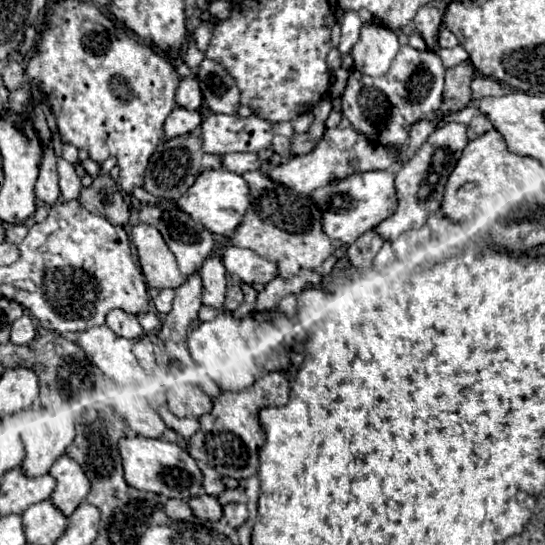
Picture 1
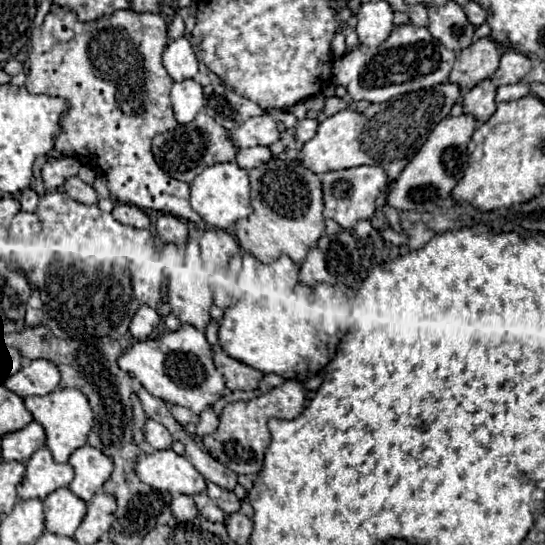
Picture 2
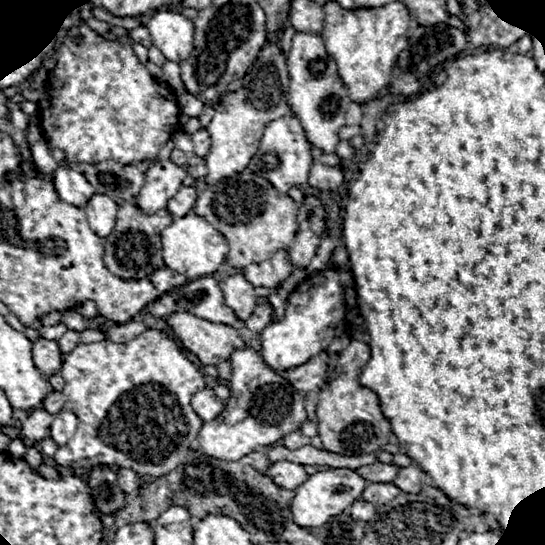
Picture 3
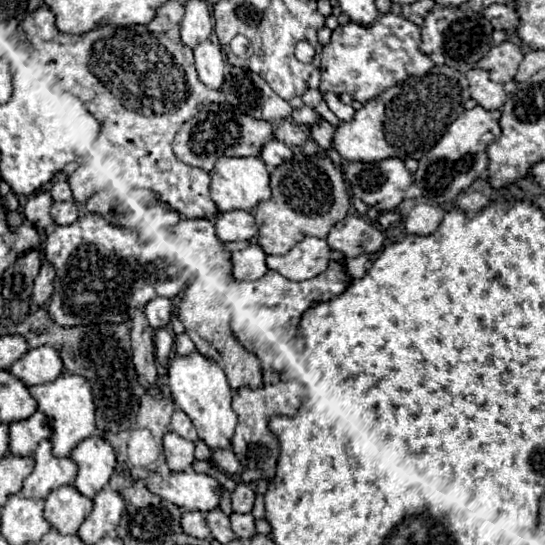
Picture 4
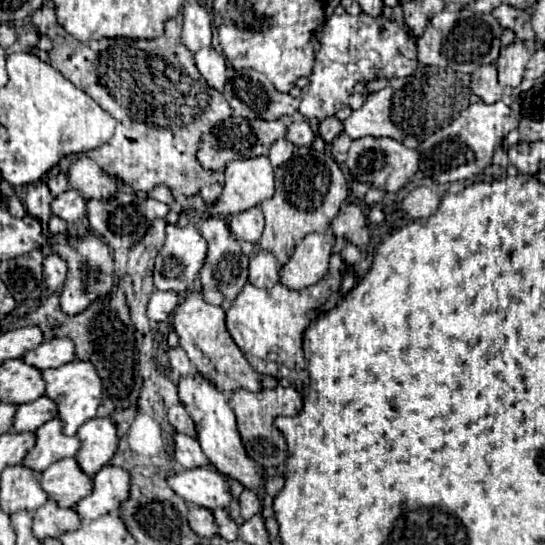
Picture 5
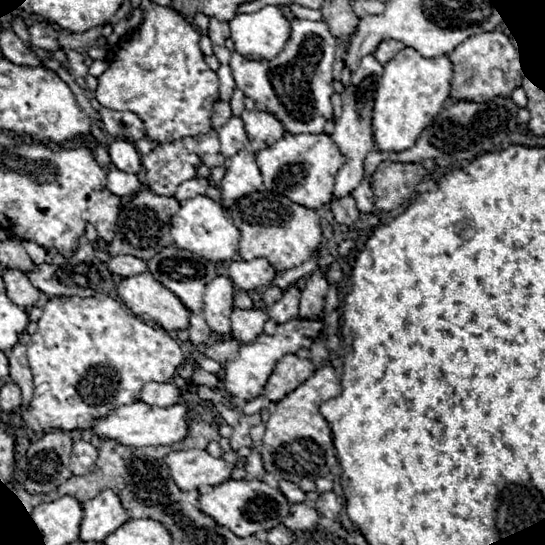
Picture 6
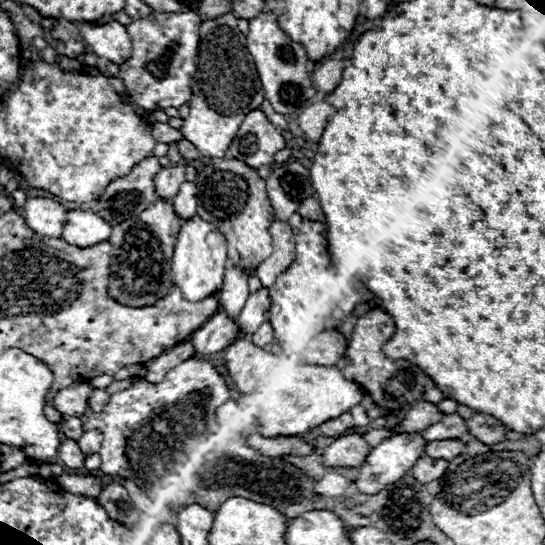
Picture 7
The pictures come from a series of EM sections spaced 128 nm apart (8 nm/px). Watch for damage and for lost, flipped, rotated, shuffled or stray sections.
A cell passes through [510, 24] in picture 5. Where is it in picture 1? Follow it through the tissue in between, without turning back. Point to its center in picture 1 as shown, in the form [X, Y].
[445, 39]

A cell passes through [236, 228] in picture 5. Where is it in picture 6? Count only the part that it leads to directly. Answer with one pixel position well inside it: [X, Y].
[248, 326]

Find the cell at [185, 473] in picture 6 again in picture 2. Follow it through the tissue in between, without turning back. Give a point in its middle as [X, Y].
[159, 437]

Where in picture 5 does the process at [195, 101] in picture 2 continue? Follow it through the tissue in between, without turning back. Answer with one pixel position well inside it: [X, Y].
[212, 66]

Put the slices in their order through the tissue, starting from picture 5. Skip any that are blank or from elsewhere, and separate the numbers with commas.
5, 4, 7, 2, 3, 1, 6

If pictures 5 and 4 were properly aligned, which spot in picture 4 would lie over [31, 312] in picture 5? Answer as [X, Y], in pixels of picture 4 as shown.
[25, 311]

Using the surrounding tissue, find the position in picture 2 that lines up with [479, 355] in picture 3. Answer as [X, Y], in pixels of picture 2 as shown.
[362, 485]

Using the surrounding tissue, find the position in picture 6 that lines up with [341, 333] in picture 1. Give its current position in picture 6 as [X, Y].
[368, 300]

